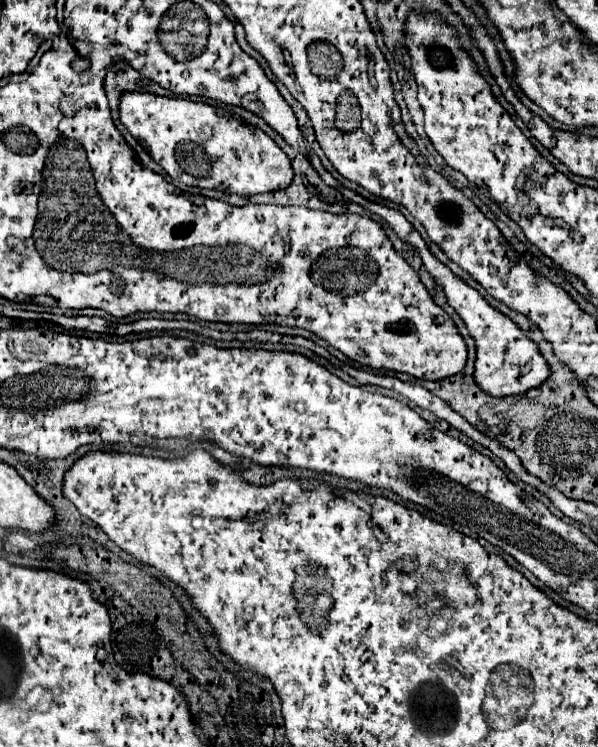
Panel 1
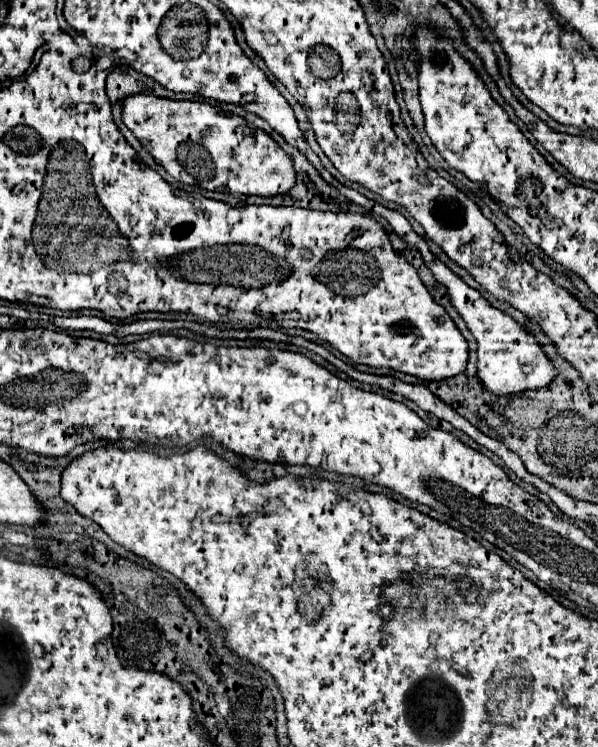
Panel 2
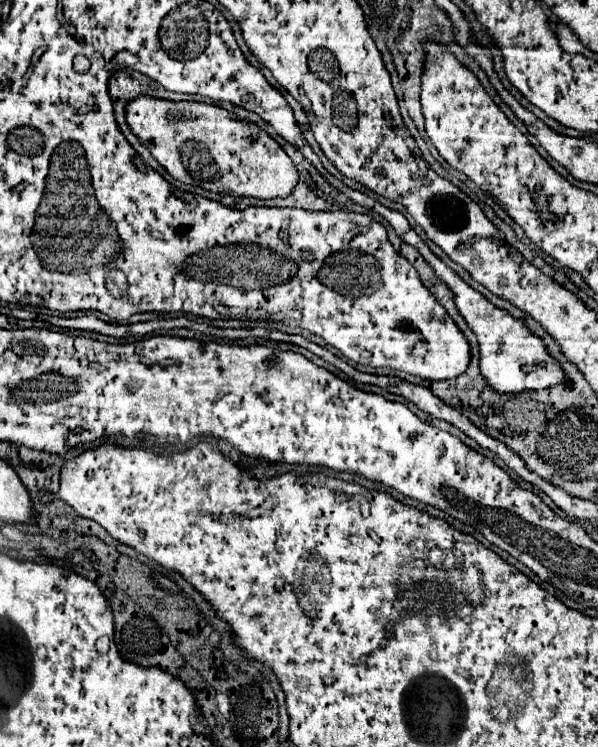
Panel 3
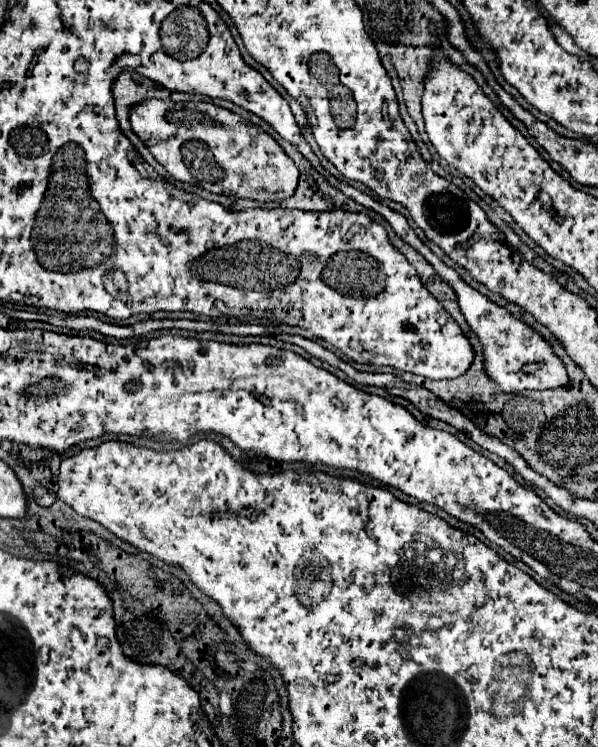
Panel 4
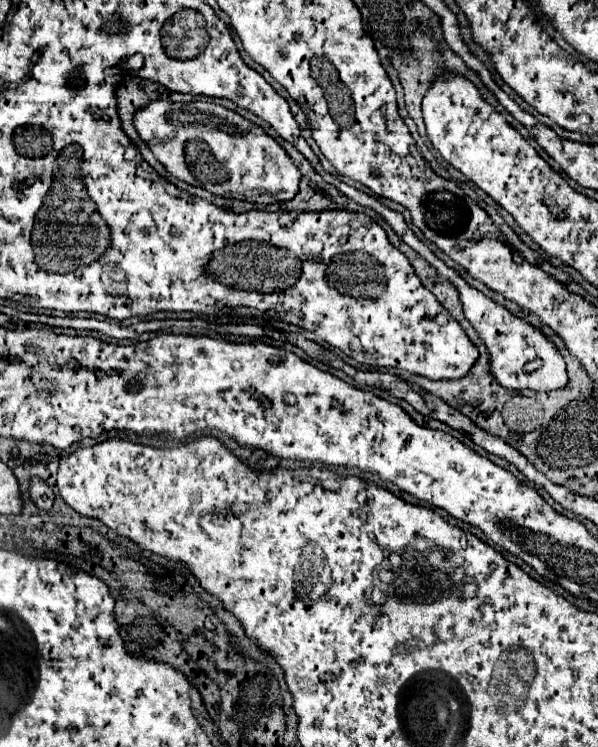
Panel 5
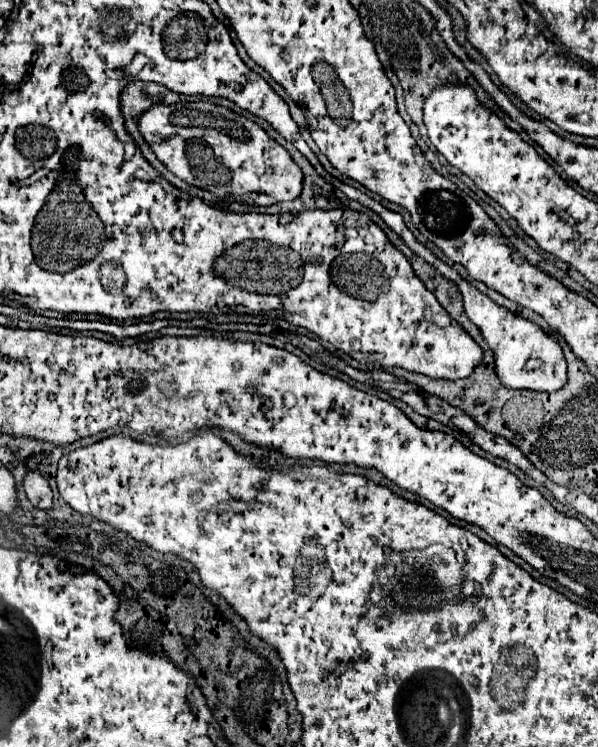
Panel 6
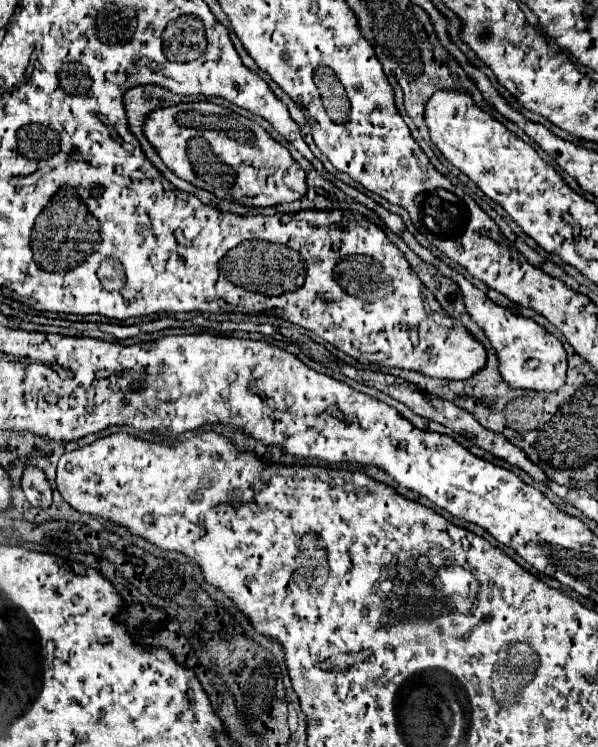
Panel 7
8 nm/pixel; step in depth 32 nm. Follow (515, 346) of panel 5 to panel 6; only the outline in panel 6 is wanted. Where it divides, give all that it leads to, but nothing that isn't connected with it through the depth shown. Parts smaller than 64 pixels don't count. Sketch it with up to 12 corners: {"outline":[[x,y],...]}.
{"outline":[[448,264],[464,312],[506,388],[566,384],[554,338],[476,290]]}

